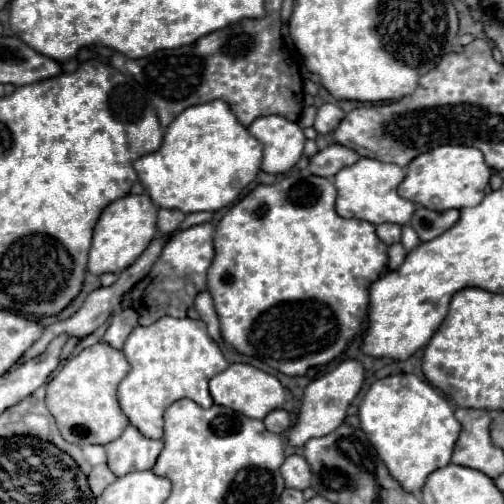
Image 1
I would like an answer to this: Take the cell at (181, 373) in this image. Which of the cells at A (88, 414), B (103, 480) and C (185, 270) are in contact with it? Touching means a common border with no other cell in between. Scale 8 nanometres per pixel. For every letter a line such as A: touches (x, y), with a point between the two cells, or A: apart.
A: touches (120, 383)
B: apart
C: touches (168, 315)

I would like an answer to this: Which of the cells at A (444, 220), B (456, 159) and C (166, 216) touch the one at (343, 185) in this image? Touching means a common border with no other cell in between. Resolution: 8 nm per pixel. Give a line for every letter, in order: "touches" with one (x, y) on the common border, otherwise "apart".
A: touches (412, 214)
B: touches (398, 191)
C: apart

